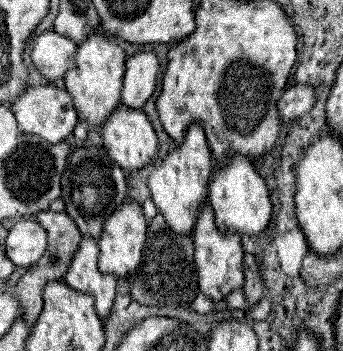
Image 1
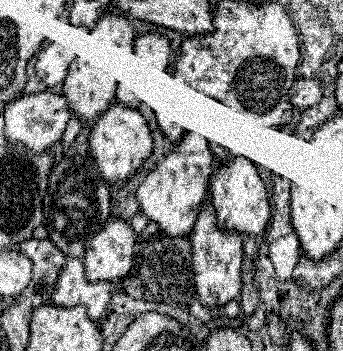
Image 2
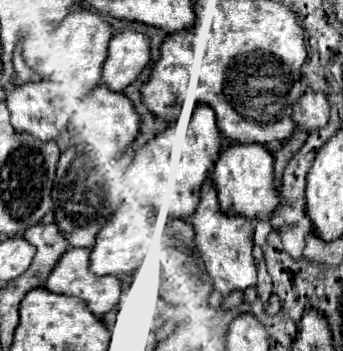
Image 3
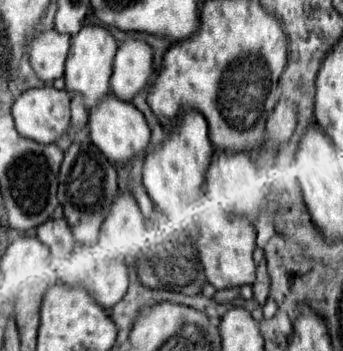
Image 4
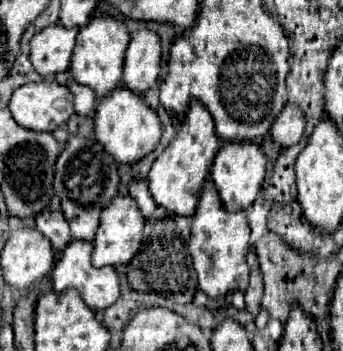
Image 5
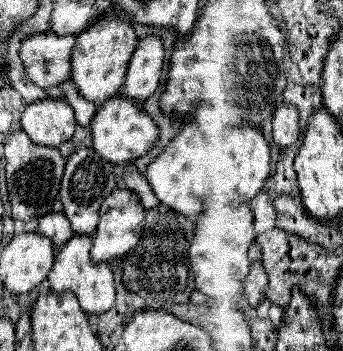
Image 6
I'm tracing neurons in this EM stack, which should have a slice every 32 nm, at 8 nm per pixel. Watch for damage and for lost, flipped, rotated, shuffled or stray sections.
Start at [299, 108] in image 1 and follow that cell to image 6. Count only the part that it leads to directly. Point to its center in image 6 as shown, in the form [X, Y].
[285, 125]

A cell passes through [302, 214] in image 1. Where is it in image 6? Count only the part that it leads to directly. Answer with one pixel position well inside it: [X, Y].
[325, 170]

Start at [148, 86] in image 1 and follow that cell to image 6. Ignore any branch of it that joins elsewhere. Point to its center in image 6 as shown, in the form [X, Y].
[146, 64]

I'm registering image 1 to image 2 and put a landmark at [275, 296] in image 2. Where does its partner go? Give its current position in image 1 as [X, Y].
[280, 288]

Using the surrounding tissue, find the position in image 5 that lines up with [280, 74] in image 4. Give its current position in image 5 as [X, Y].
[287, 73]

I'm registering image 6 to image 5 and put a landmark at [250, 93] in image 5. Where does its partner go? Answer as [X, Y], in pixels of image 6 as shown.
[251, 83]

